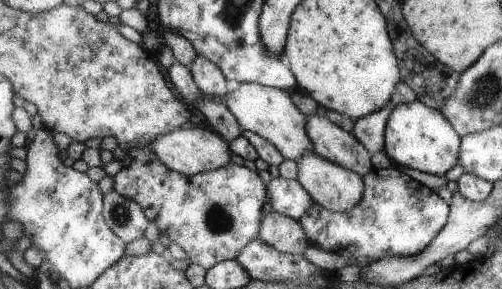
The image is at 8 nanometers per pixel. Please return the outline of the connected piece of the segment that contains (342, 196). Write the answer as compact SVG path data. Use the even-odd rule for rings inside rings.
M305 153L298 161L298 179L309 191L314 200L336 213L347 212L355 208L364 197L366 184L364 177L352 170L343 168L340 164L327 160L317 153Z

